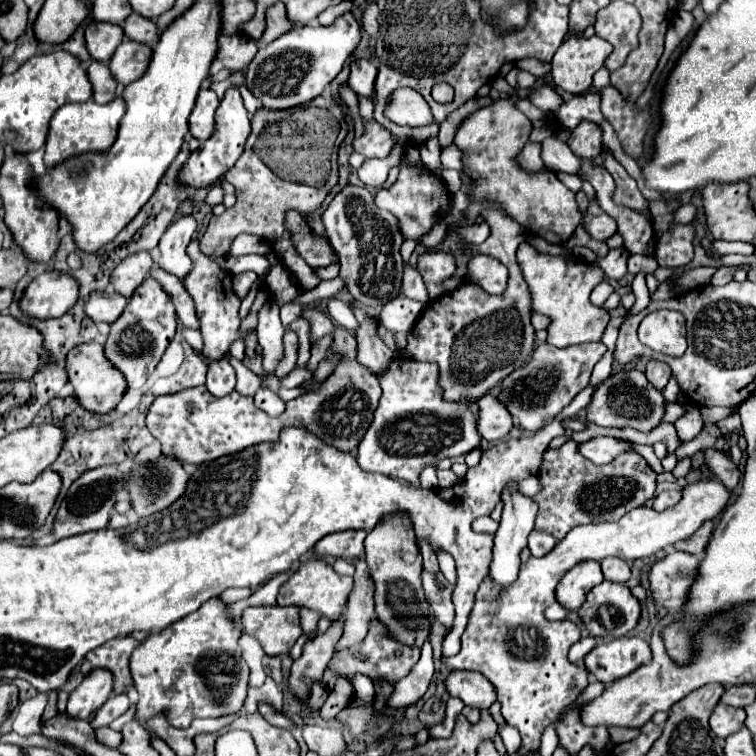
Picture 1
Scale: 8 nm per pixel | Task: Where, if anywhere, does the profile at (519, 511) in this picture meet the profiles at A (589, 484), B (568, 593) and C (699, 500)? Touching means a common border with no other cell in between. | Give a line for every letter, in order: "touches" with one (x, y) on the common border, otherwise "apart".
A: touches (536, 512)
B: apart
C: touches (508, 584)

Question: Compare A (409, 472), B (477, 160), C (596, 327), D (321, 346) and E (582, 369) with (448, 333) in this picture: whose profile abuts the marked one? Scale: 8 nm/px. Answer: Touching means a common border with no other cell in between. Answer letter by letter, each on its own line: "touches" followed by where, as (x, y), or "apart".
A: touches (439, 384)
B: touches (505, 212)
C: touches (524, 276)
D: apart
E: touches (521, 367)

